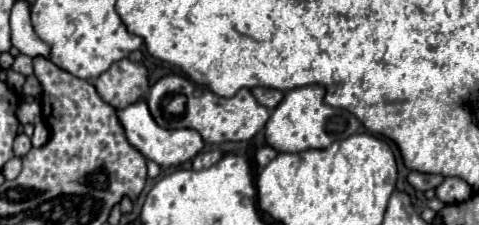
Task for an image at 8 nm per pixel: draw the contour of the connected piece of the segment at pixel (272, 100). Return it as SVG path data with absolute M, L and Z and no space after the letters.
M260 86L254 88L252 94L254 94L254 98L258 98L258 102L260 102L262 106L266 106L268 110L274 110L274 108L282 102L282 98L284 98L284 92L272 90L272 88L260 88Z

